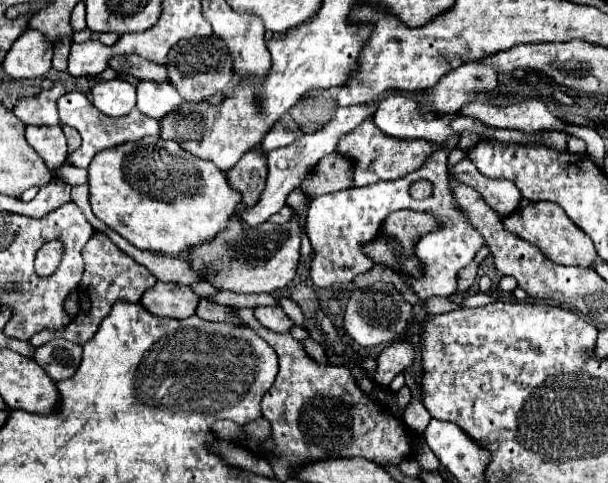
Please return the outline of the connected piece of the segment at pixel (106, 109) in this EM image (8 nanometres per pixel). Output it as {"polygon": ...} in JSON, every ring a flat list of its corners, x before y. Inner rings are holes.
{"polygon":[[123,80,101,82,91,90,91,100,105,116,125,116,135,108,135,88]]}

